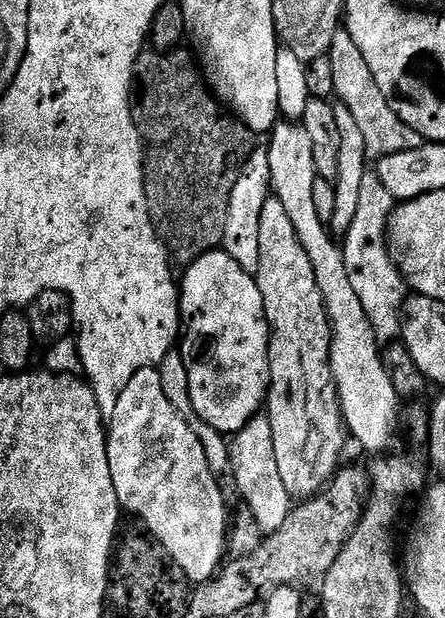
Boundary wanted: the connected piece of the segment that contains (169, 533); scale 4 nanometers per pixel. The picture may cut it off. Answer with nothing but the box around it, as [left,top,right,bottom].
[106,367,228,584]

